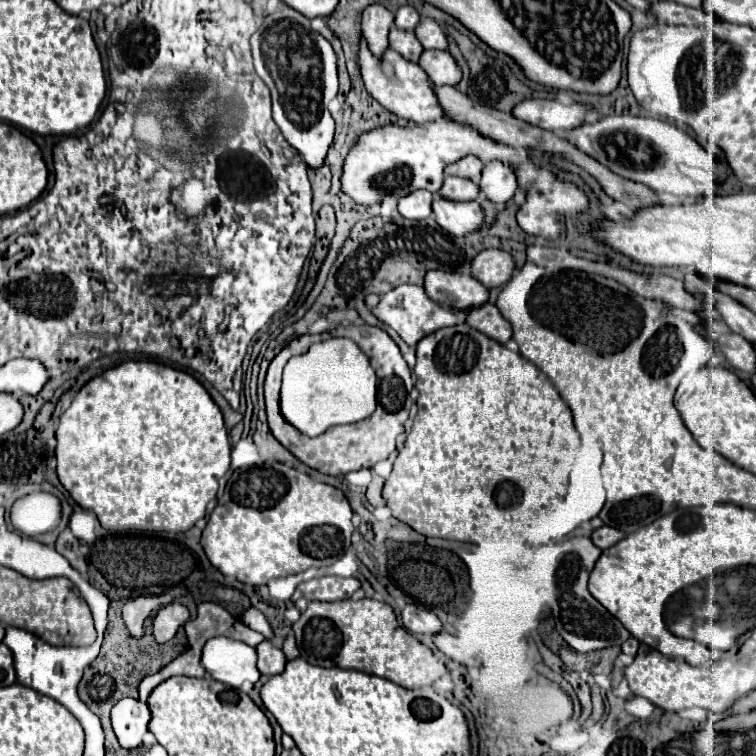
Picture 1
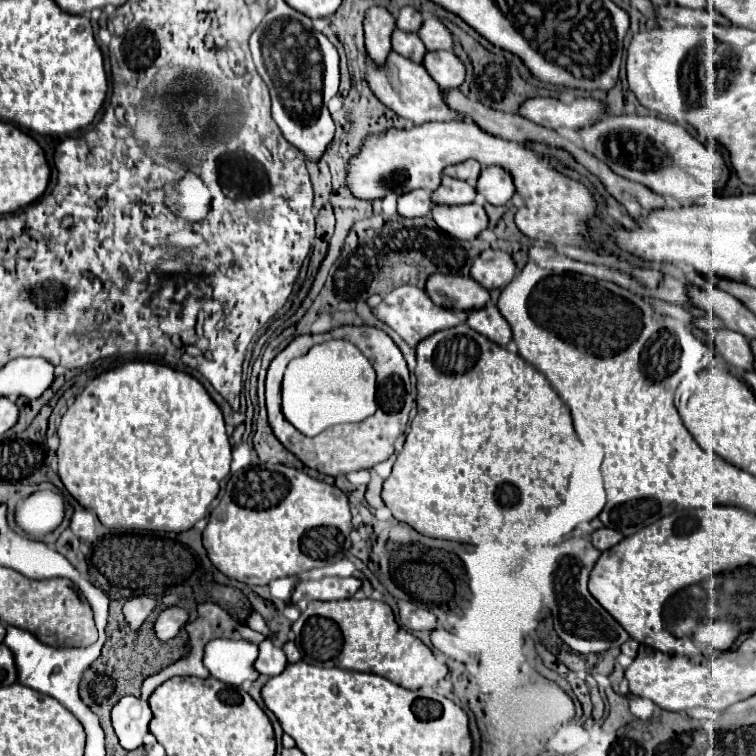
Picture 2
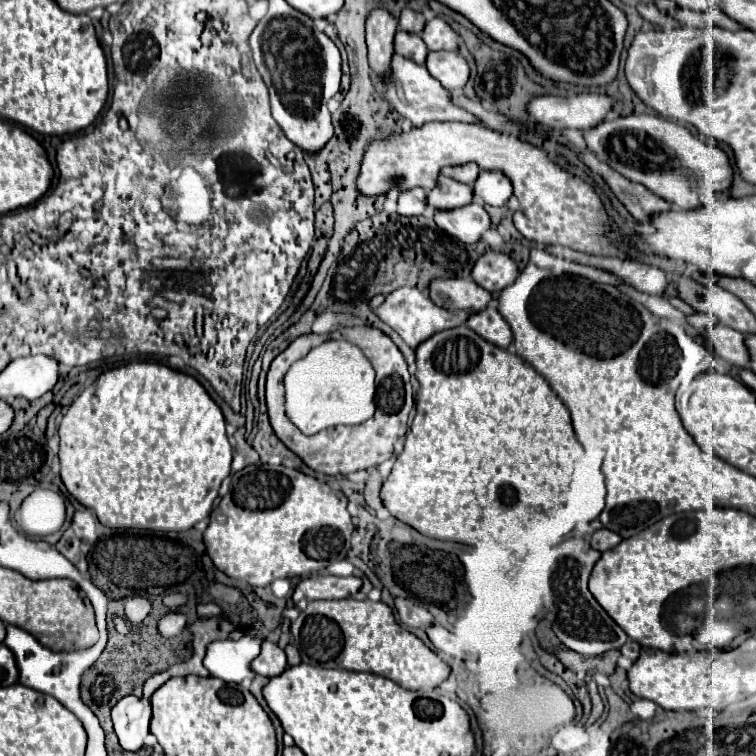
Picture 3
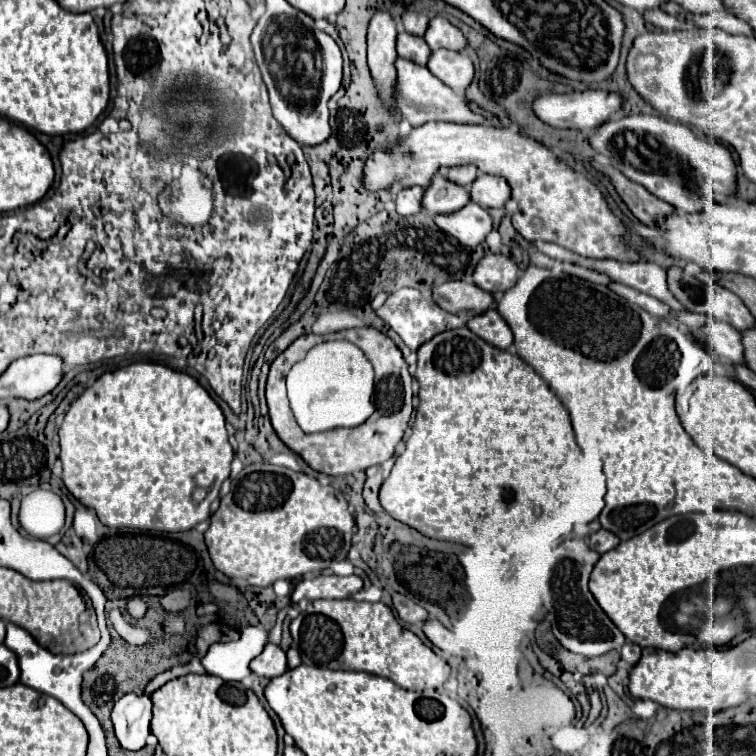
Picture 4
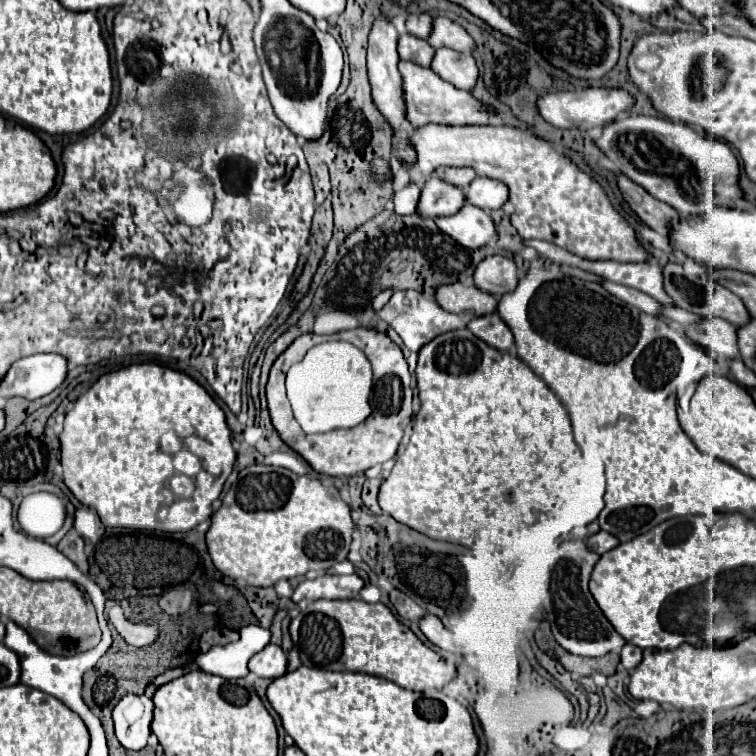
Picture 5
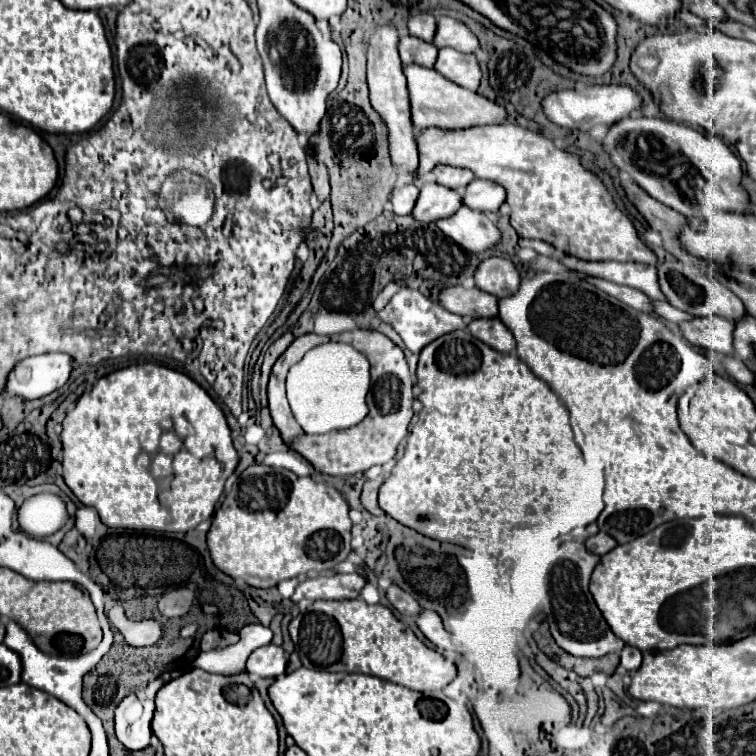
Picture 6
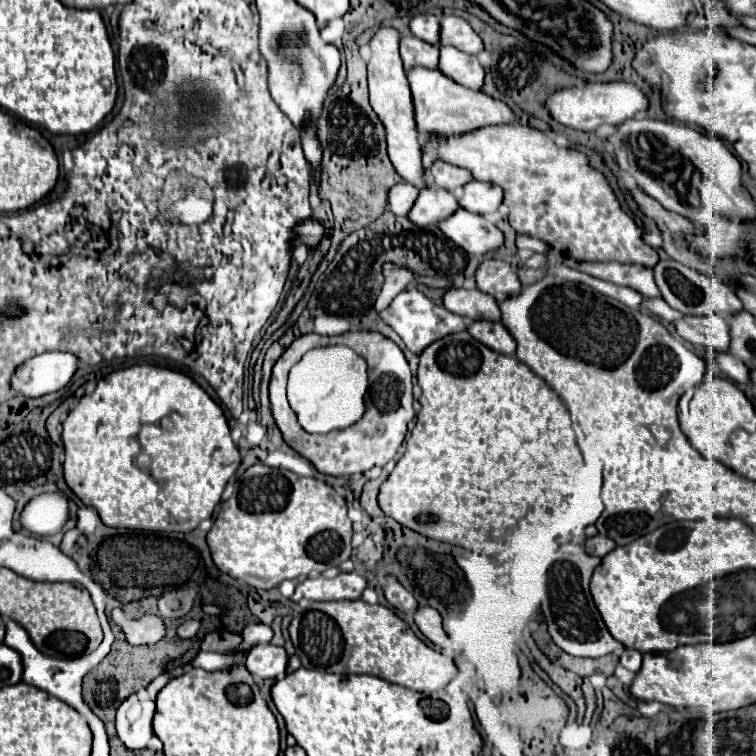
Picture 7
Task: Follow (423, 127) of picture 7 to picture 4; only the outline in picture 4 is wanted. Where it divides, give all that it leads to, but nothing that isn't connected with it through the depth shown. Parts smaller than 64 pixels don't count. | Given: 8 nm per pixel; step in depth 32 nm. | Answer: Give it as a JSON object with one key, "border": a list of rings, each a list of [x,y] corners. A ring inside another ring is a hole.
{"border":[[[398,58],[396,60],[398,76],[400,76],[400,88],[396,102],[400,104],[402,116],[416,128],[426,122],[454,122],[454,124],[484,124],[486,118],[482,114],[476,114],[470,110],[470,100],[466,94],[452,92],[448,84],[442,84],[426,66],[412,64],[410,60]]]}

